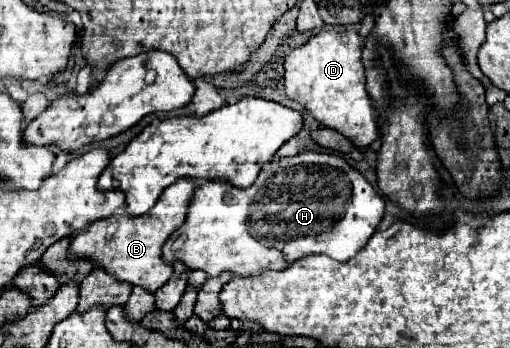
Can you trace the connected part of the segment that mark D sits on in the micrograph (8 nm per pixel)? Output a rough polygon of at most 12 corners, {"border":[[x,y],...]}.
{"border":[[355,29],[313,35],[285,57],[285,93],[369,147],[379,113]]}

